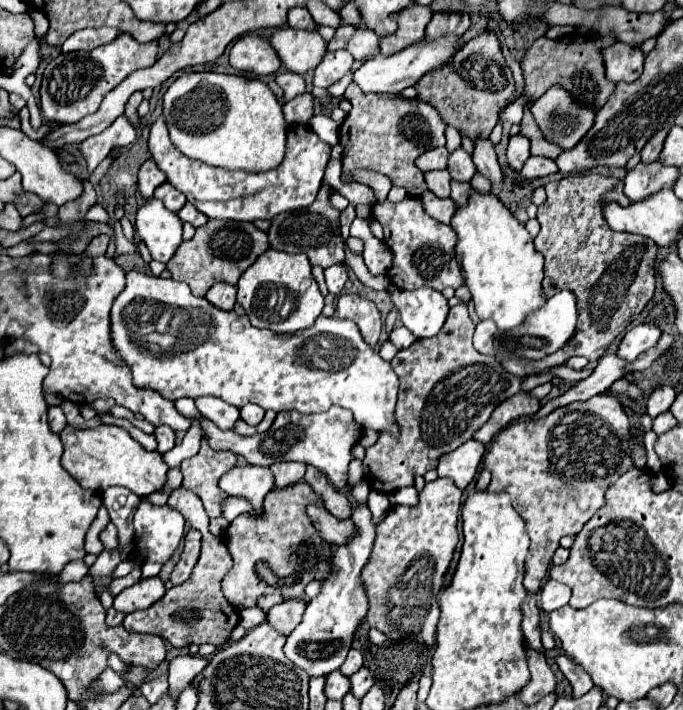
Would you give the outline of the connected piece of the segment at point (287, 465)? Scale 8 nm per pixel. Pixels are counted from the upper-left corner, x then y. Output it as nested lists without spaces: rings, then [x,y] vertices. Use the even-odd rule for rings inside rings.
[[[277,462],[271,466],[273,478],[275,478],[275,486],[277,488],[285,488],[287,484],[297,484],[299,480],[303,480],[307,464],[303,462]]]

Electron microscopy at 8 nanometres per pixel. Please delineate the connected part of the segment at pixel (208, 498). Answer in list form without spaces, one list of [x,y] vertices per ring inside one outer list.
[[[207,440],[201,442],[201,450],[181,462],[181,472],[183,472],[183,486],[195,492],[209,518],[221,516],[221,502],[227,498],[223,490],[219,490],[217,482],[219,478],[235,466],[235,454],[233,452],[215,452],[207,444]]]

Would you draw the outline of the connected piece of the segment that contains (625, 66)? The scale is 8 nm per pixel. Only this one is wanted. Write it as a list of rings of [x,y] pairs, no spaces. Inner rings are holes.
[[[623,42],[613,44],[611,48],[603,50],[607,78],[611,82],[635,82],[643,72],[645,54],[641,48],[631,48]]]

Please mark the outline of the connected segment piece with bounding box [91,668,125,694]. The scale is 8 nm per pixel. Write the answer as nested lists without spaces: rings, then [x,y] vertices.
[[[107,668],[101,676],[99,676],[99,680],[93,684],[93,688],[91,688],[91,692],[99,692],[99,694],[111,694],[111,692],[115,692],[119,686],[123,686],[125,682],[123,682],[123,678],[121,676],[117,676],[111,668]]]

